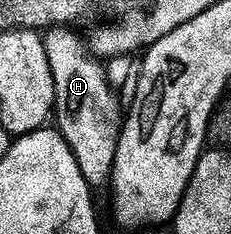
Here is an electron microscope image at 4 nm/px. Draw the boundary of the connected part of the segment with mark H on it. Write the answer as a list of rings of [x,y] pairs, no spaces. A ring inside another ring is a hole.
[[[69,27],[50,28],[44,34],[44,49],[52,78],[54,79],[54,101],[53,101],[53,121],[66,143],[69,144],[71,152],[77,157],[78,168],[81,169],[82,176],[92,187],[103,186],[110,180],[112,163],[115,160],[116,145],[119,140],[119,133],[122,127],[123,111],[115,97],[116,92],[106,79],[104,64],[91,55],[84,43],[84,40],[73,33]]]

